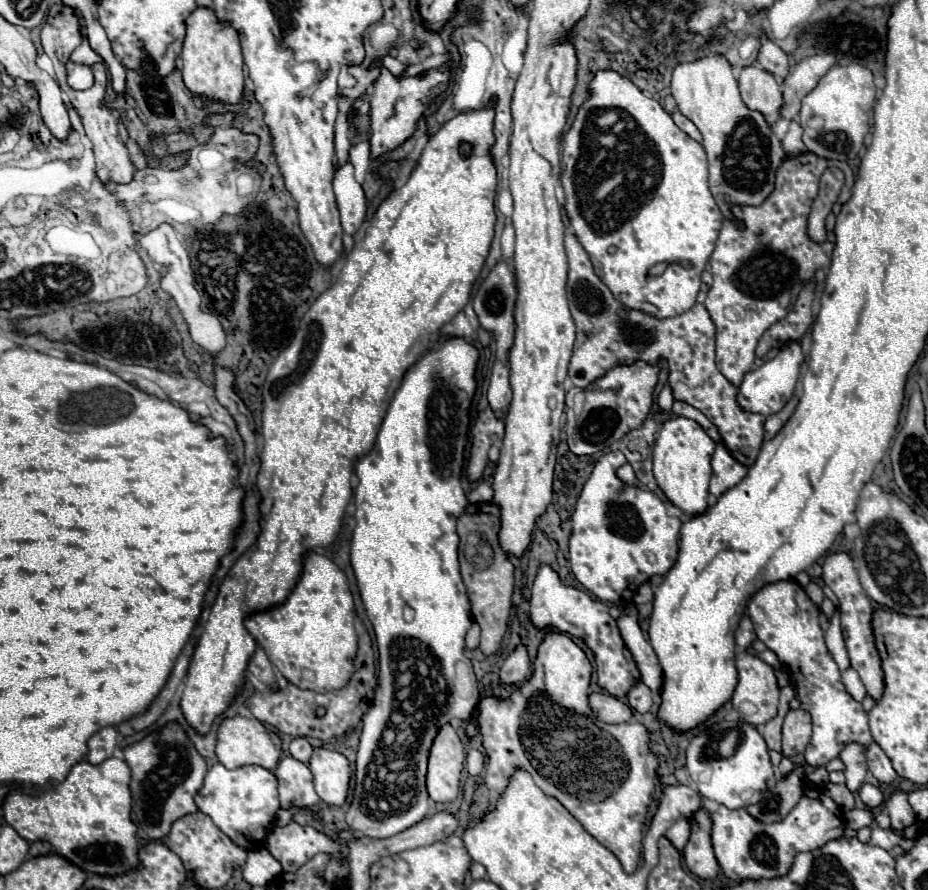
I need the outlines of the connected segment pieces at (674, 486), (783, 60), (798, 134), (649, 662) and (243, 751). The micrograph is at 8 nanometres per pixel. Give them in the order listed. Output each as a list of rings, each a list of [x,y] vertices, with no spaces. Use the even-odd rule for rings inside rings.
[[[672,418],[664,422],[654,450],[652,450],[652,462],[654,462],[654,478],[660,490],[666,494],[666,498],[680,508],[684,514],[698,516],[706,512],[708,508],[708,482],[712,476],[710,468],[710,458],[714,454],[716,444],[712,438],[694,422],[688,418]]]
[[[762,36],[762,48],[758,52],[758,64],[776,78],[786,78],[790,74],[788,56],[766,36]]]
[[[796,120],[790,122],[788,134],[786,134],[786,138],[782,140],[782,148],[784,148],[784,152],[786,152],[788,156],[796,156],[796,154],[806,152],[806,146],[804,146],[804,142],[802,142],[802,126],[800,126]]]
[[[630,606],[630,612],[622,614],[618,620],[618,628],[620,634],[628,646],[628,650],[632,652],[638,670],[642,674],[642,682],[650,688],[654,701],[660,700],[662,692],[662,668],[658,664],[656,652],[652,650],[652,646],[646,642],[640,626],[638,626],[638,618],[636,618],[636,608]]]
[[[232,716],[226,718],[218,728],[218,742],[216,742],[216,756],[218,762],[222,762],[226,768],[234,770],[246,764],[258,764],[262,768],[274,770],[280,756],[282,756],[282,742],[280,736],[272,730],[268,730],[262,722],[256,718],[244,718],[244,716]]]

